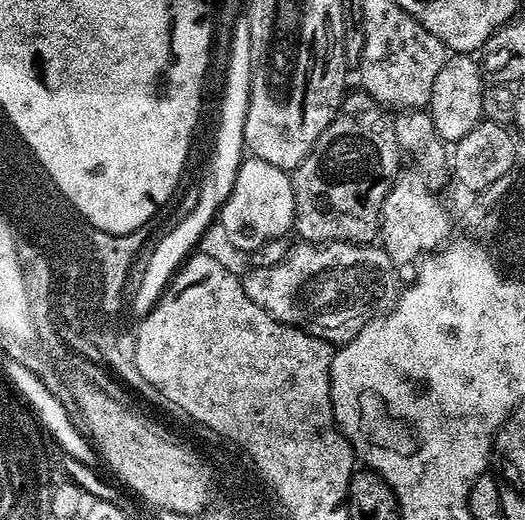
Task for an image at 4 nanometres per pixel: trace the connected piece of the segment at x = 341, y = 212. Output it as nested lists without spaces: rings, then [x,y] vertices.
[[[364,91],[346,92],[337,108],[335,119],[319,135],[311,151],[292,170],[293,183],[293,229],[305,243],[328,243],[349,241],[353,245],[372,242],[381,228],[383,199],[389,194],[390,178],[381,174],[381,160],[398,152],[399,146],[393,134],[390,114],[378,105],[371,94]]]

